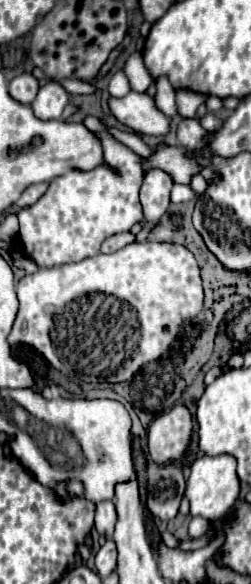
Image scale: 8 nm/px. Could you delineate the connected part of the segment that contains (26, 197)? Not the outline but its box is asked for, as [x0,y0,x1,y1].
[16,183,48,209]

